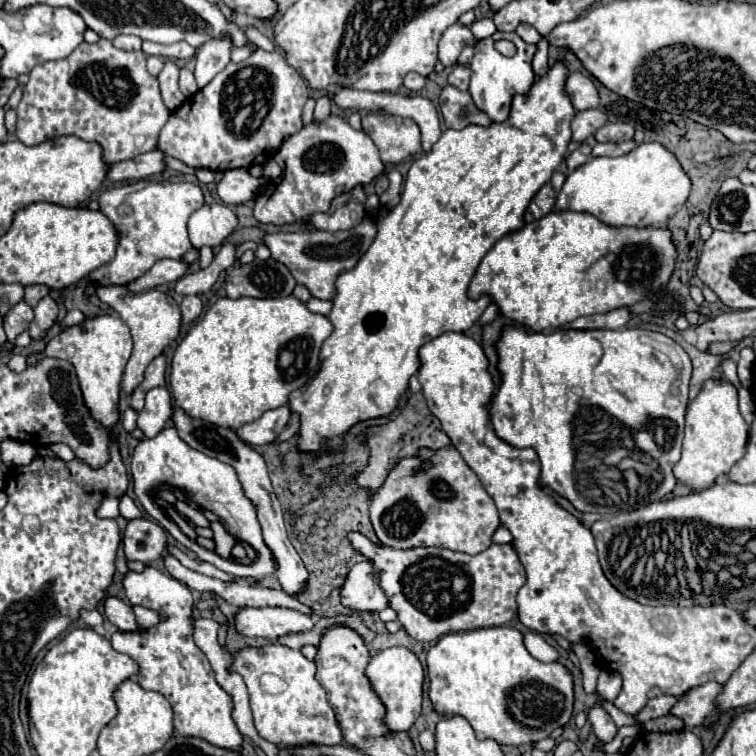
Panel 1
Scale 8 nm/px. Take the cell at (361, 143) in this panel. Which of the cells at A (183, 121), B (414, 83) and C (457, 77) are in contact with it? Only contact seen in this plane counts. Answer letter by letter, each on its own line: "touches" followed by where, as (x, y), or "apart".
A: touches (287, 138)
B: apart
C: apart

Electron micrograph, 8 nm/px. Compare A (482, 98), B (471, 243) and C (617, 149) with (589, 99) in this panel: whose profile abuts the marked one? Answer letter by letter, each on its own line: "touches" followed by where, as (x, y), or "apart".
A: apart
B: touches (568, 94)
C: apart

